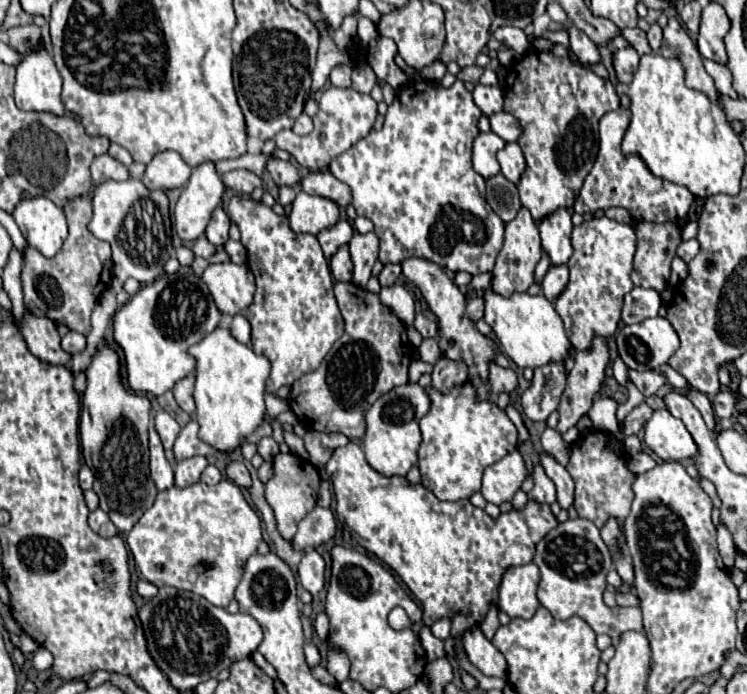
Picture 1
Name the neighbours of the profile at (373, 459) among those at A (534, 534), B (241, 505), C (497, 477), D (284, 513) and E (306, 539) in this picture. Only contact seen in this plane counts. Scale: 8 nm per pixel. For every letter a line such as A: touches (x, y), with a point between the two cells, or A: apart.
A: touches (375, 469)
B: apart
C: apart
D: apart
E: apart

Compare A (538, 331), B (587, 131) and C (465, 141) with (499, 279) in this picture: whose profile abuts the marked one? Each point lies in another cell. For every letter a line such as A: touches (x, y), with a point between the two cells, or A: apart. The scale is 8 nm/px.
A: touches (509, 294)
B: touches (530, 213)
C: touches (500, 247)

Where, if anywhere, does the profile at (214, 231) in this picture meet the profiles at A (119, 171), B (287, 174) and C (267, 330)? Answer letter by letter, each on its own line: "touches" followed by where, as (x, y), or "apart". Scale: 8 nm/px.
A: apart
B: apart
C: touches (227, 213)

